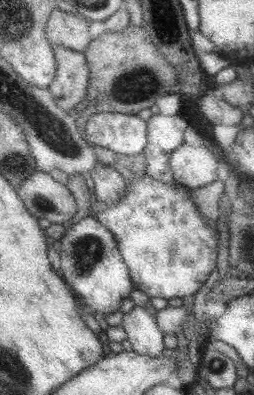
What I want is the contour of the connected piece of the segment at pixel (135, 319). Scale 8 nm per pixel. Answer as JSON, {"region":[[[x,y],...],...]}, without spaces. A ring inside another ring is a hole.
{"region":[[[135,305],[132,311],[125,313],[121,326],[126,330],[127,340],[136,354],[148,357],[162,355],[165,334],[144,306]]]}

